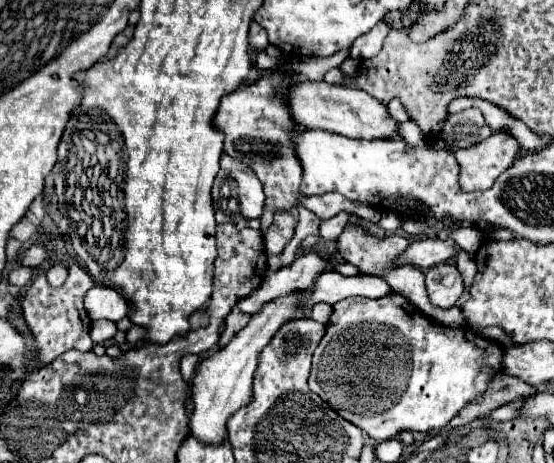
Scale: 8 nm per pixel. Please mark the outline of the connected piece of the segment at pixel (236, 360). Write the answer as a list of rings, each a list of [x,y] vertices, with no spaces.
[[[292,291],[286,293],[274,301],[268,301],[262,305],[258,313],[254,313],[244,329],[240,329],[234,339],[216,351],[212,357],[204,359],[198,365],[198,371],[192,379],[192,401],[194,401],[194,413],[190,419],[190,431],[192,435],[202,443],[210,447],[220,447],[228,435],[226,423],[234,411],[246,407],[252,399],[252,385],[254,375],[258,369],[258,359],[262,349],[270,343],[272,335],[294,315],[302,309],[302,299],[306,291]]]

